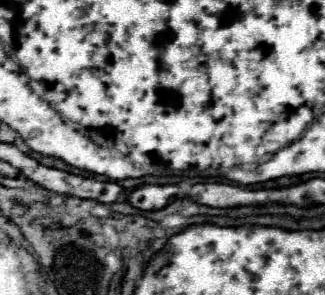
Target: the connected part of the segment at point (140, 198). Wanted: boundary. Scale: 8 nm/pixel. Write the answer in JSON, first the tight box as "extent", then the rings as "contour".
{"extent":[130,185,180,211],"contour":[[[146,185],[130,195],[130,205],[140,211],[160,211],[174,201],[174,197],[180,197],[178,187],[174,185]]]}

